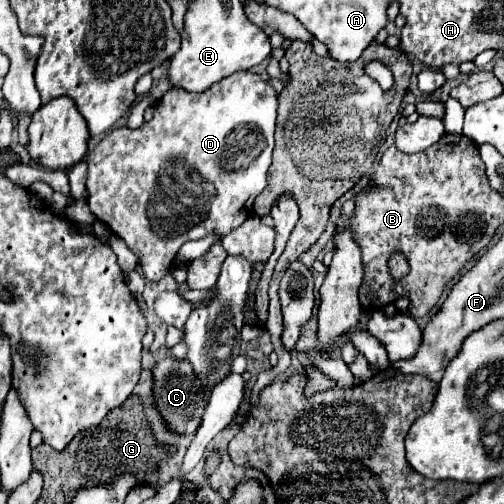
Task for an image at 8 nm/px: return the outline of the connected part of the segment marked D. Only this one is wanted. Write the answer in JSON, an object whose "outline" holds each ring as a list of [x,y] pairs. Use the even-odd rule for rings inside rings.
{"outline":[[[236,72],[228,78],[224,78],[222,82],[214,84],[210,90],[202,92],[202,94],[194,94],[194,92],[184,92],[178,88],[170,88],[156,104],[154,108],[154,118],[150,122],[144,122],[140,128],[132,130],[128,126],[122,128],[114,128],[112,132],[108,132],[100,144],[86,156],[88,162],[88,180],[86,180],[86,188],[88,188],[88,206],[94,212],[94,216],[98,220],[102,220],[104,224],[108,224],[112,228],[112,232],[116,236],[120,236],[128,248],[132,252],[138,254],[140,258],[140,268],[144,272],[144,276],[148,280],[162,280],[168,270],[172,268],[172,260],[176,258],[178,248],[188,242],[188,240],[200,240],[212,232],[218,232],[220,236],[236,230],[250,214],[252,214],[252,202],[254,198],[268,186],[268,170],[272,166],[272,150],[274,150],[274,124],[276,124],[276,110],[278,110],[278,92],[274,90],[274,86],[270,82],[264,82],[258,74],[254,72]],[[172,164],[172,184],[162,184],[162,174],[166,174],[166,166]],[[192,170],[198,172],[200,180],[192,180]]]}

